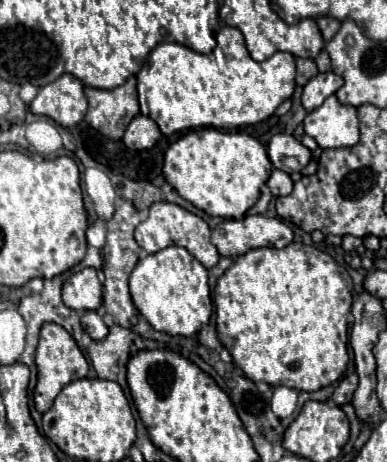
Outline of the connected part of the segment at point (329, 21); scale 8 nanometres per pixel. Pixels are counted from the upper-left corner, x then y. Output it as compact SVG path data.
M322 16L322 18L316 18L316 24L320 26L320 32L322 32L322 38L324 42L328 42L336 30L340 28L340 22L336 18L330 18L330 16Z

